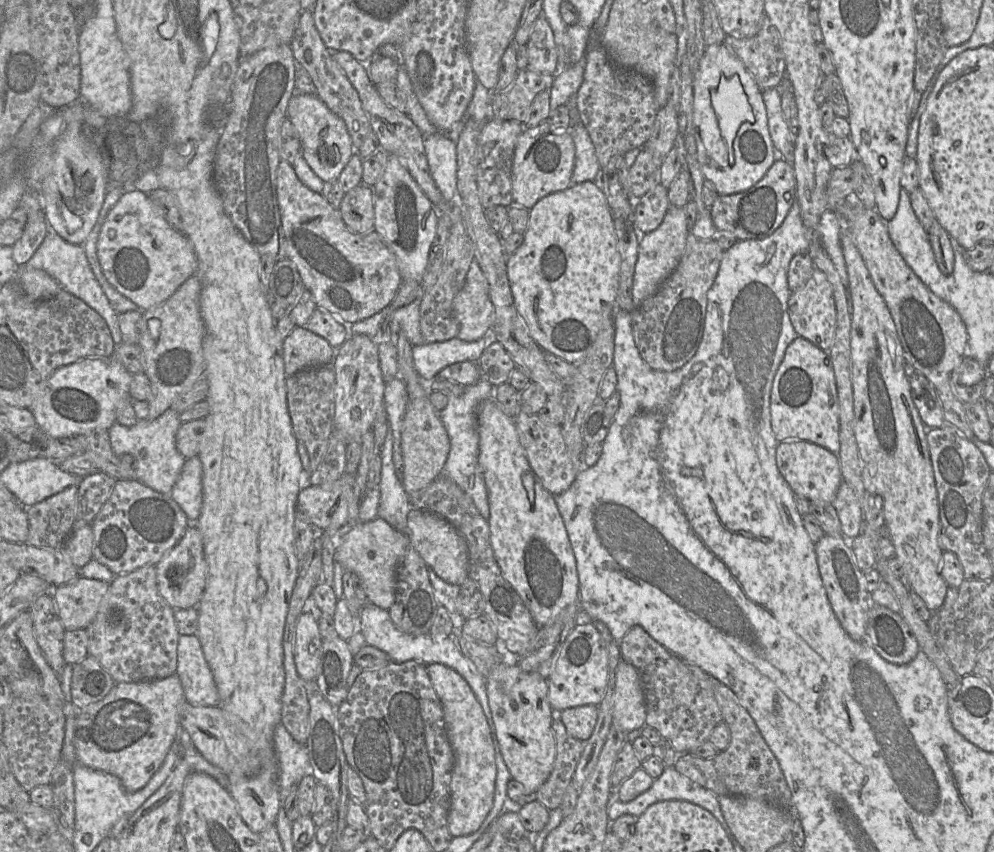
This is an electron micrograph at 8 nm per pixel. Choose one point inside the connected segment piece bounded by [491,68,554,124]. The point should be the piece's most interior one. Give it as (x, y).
(514, 103)

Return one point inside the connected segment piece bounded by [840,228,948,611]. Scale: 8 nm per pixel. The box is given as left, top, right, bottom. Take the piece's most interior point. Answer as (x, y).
(891, 438)

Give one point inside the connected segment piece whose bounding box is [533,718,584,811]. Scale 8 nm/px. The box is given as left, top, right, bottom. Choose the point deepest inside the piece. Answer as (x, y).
(568, 749)

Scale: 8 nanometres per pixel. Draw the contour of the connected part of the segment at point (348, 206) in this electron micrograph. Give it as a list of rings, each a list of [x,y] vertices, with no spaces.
[[[363,183],[344,194],[338,210],[345,225],[354,233],[367,234],[374,230],[373,186]]]

